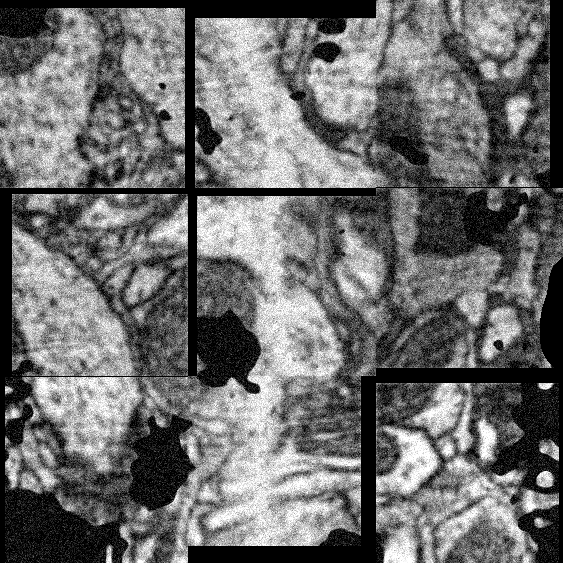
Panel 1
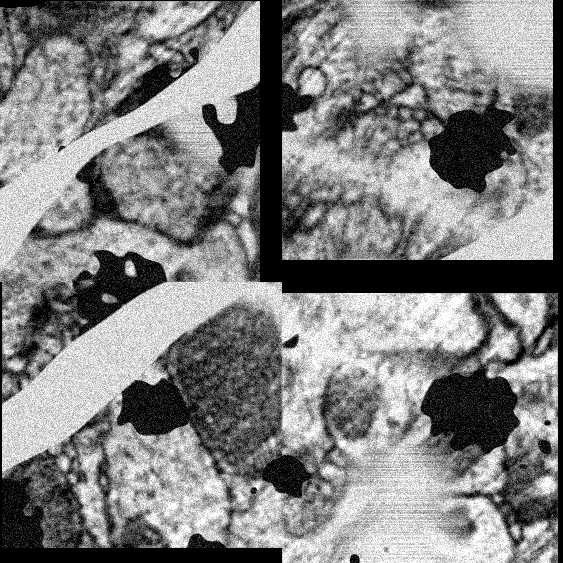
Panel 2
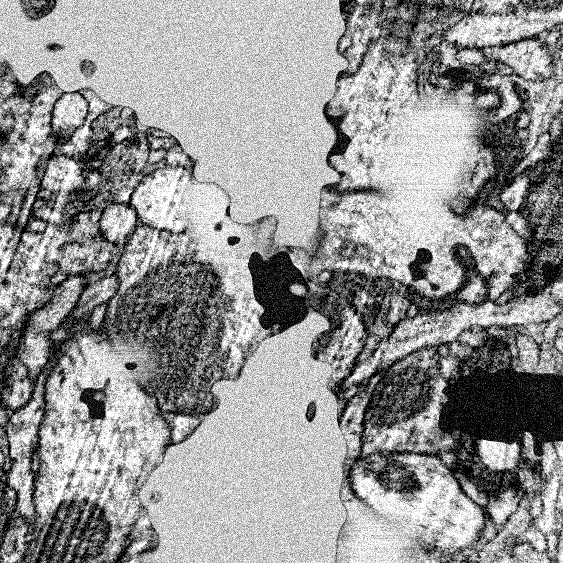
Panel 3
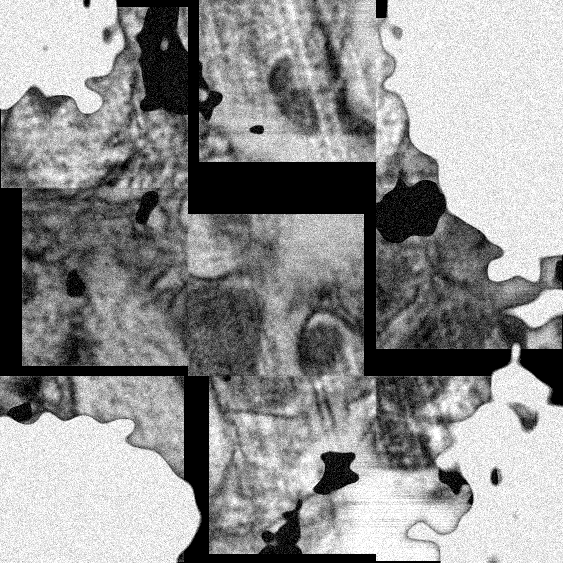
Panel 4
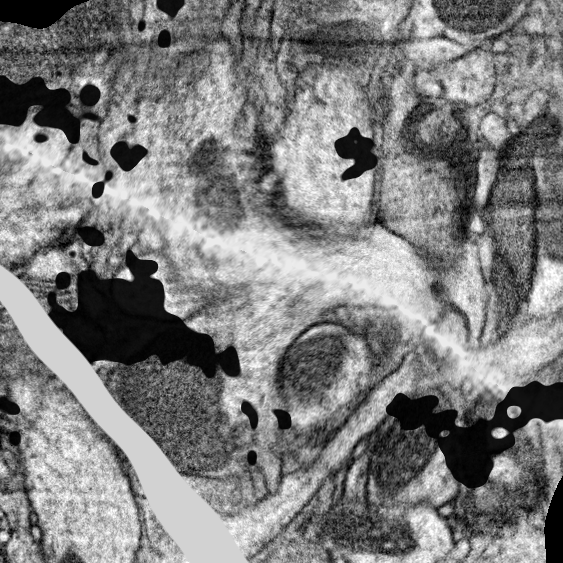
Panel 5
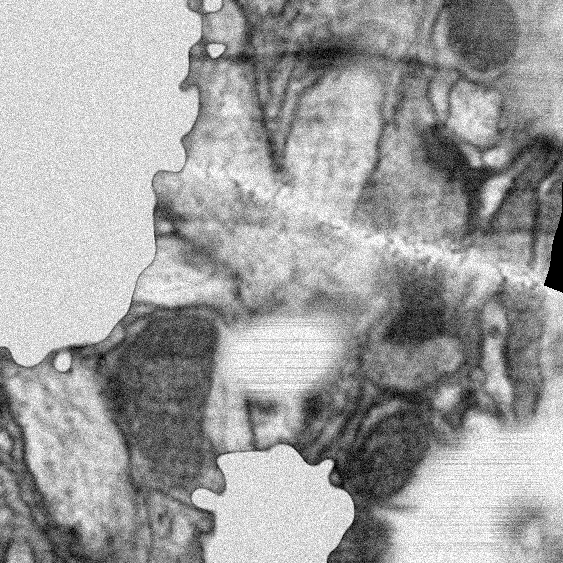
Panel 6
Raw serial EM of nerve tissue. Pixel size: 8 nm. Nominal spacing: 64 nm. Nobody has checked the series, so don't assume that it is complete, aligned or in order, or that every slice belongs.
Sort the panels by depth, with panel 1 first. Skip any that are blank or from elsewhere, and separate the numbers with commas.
1, 6, 4, 5, 2, 3

